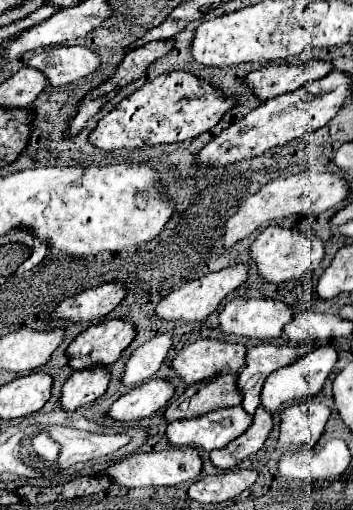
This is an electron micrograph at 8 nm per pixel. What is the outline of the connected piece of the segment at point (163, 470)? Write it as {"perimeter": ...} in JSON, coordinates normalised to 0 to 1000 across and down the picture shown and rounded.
{"perimeter":[[[527,878],[527,882],[459,882],[459,886],[419,886],[419,890],[368,890],[346,906],[312,914],[295,933],[317,937],[323,949],[340,953],[499,953],[533,941],[555,941],[572,922],[572,902],[555,882]]]}

